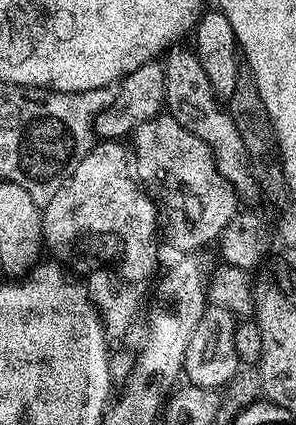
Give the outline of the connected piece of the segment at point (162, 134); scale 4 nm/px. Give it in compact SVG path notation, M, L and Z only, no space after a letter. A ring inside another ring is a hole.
M170 116L142 122L135 129L133 141L133 162L138 173L144 179L155 178L159 185L158 201L161 206L163 201L171 221L172 244L179 252L199 252L204 249L202 246L210 242L212 245L241 206L240 195L236 194L231 182L223 178L213 152Z

